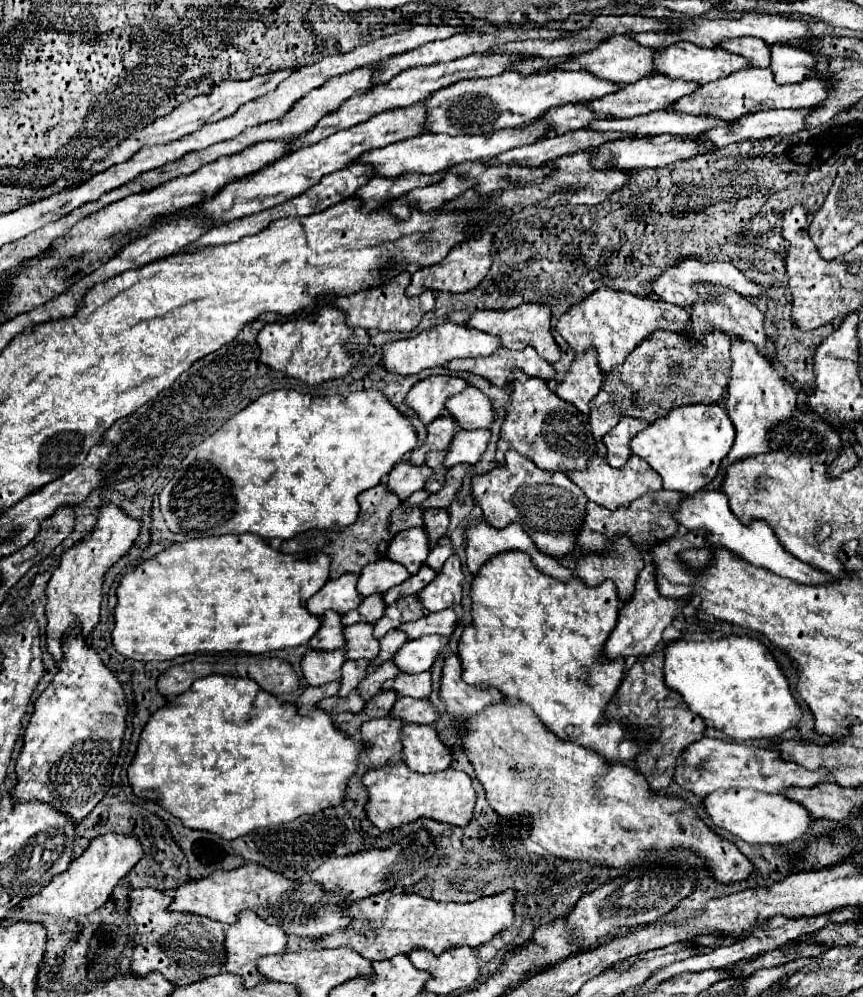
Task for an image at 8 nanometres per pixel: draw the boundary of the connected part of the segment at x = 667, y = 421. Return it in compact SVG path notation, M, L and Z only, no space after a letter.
M712 403L712 405L682 405L668 413L668 417L662 417L648 425L644 431L640 431L632 443L630 449L634 455L640 455L656 473L662 477L664 489L680 491L688 497L696 495L700 489L704 489L718 473L718 465L728 455L730 447L734 443L734 427L728 419L724 407Z

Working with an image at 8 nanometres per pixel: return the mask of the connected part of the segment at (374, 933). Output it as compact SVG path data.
M514 889L490 897L480 897L472 903L442 903L416 893L384 891L364 901L350 903L346 915L352 917L352 923L348 925L348 929L328 935L318 943L322 947L348 947L352 951L356 949L368 961L384 961L398 953L406 955L414 949L428 949L434 955L440 955L448 947L478 947L482 943L488 943L500 931L512 927L514 901Z

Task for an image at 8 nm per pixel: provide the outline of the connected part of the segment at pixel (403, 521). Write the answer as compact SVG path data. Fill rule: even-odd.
M416 491L412 497L408 497L394 513L392 513L392 531L402 531L408 527L422 527L424 517L422 517L422 503L428 499L428 491Z

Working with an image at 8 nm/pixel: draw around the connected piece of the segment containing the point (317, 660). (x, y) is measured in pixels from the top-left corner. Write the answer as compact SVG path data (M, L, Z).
M308 649L302 659L302 671L304 671L304 677L308 679L308 683L318 687L318 685L340 679L344 661L346 661L344 649L336 649L336 651Z

